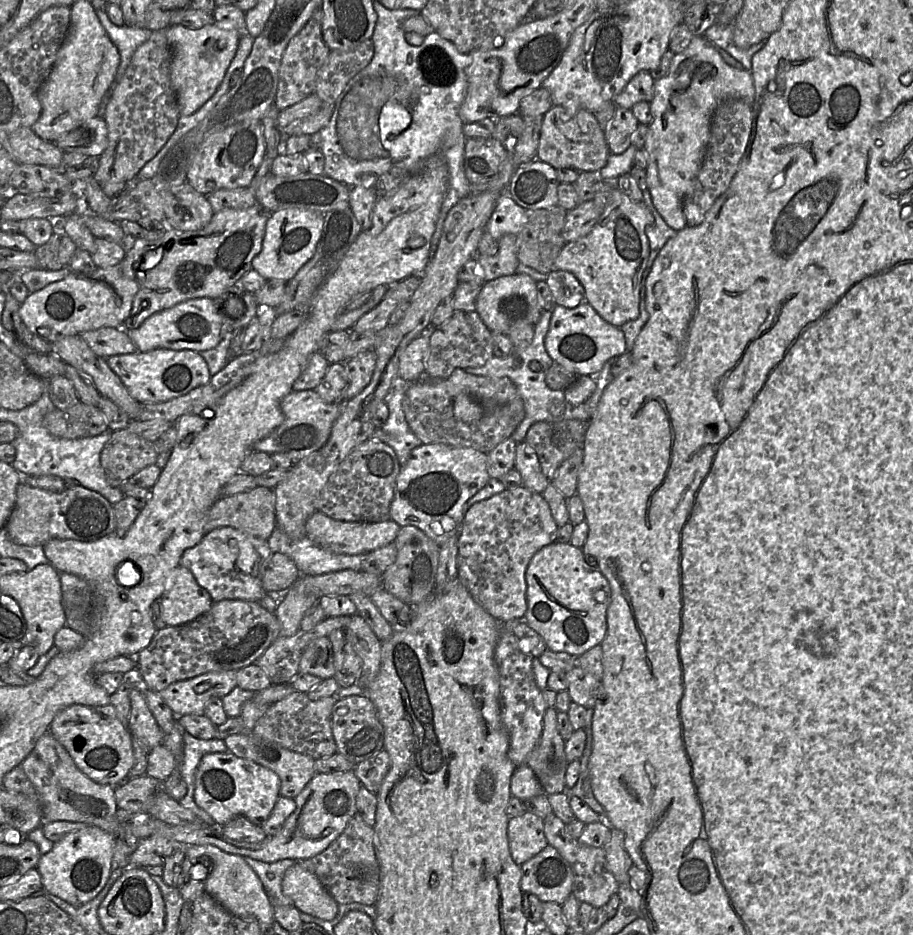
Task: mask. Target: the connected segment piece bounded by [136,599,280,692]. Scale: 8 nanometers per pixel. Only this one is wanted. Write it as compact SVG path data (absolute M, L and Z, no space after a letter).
M224 599L213 602L211 608L194 620L177 626L165 626L156 631L150 644L137 656L140 685L145 689L161 691L168 685L211 671L240 670L257 660L280 637L280 623L275 613L264 609L259 602Z

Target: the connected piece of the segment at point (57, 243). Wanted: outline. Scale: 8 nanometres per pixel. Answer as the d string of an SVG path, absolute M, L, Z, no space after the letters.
M56 232L45 245L34 250L37 269L55 271L67 267L76 250L76 244L68 235Z

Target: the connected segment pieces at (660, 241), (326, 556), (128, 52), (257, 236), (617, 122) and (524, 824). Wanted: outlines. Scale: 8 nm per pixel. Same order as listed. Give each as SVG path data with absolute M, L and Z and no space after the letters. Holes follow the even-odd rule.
M645 189L642 192L643 202L654 216L654 223L648 225L645 229L645 233L649 241L650 253L647 266L643 272L642 277L647 280L648 273L652 267L655 258L658 255L658 250L661 250L666 242L671 237L676 235L677 231L667 225L659 212L656 210L649 190Z
M275 528L269 543L287 553L295 562L301 575L319 576L342 570L361 571L363 555L336 554L316 545L308 536L292 540Z
M97 10L96 12L102 27L111 42L117 48L120 56L120 62L115 77L108 90L103 95L97 111L96 116L104 119L106 105L114 88L122 78L135 50L150 37L152 31L145 27L132 27L125 24L117 26L110 21L106 10Z
M258 204L247 209L226 208L214 213L209 224L201 230L180 231L166 221L166 233L160 239L130 237L125 272L129 278L129 267L134 268L140 289L133 299L131 313L121 328L124 331L136 329L155 313L187 300L215 300L239 283L239 279L252 268L253 258L262 249L269 215ZM149 250L157 252L156 258L146 265L141 264Z
M617 107L614 117L605 130L605 138L611 153L622 154L631 145L631 136L639 122L631 109Z
M530 811L510 818L508 841L513 860L522 865L549 845L544 833L544 820Z

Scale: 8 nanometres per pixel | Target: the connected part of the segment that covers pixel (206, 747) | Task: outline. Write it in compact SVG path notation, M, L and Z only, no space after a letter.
M189 733L183 734L184 756L181 765L181 774L185 781L187 793L179 801L179 804L191 810L208 825L215 825L215 821L204 810L199 808L194 801L196 771L204 755L210 753L224 753L228 748L221 739L202 740L191 736Z

